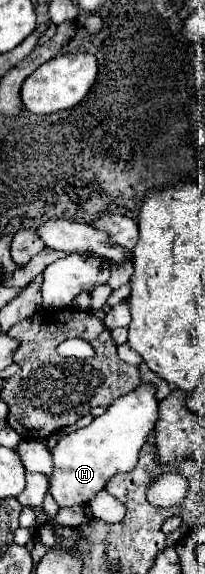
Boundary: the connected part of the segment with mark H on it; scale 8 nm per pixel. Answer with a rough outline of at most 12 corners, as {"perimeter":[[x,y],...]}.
{"perimeter":[[140,385],[58,441],[48,493],[90,503],[158,421]]}

